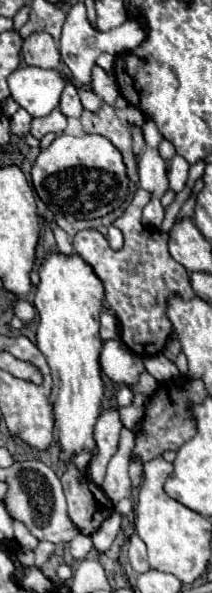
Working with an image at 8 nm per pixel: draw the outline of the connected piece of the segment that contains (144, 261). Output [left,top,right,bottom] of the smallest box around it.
[73,187,195,357]

